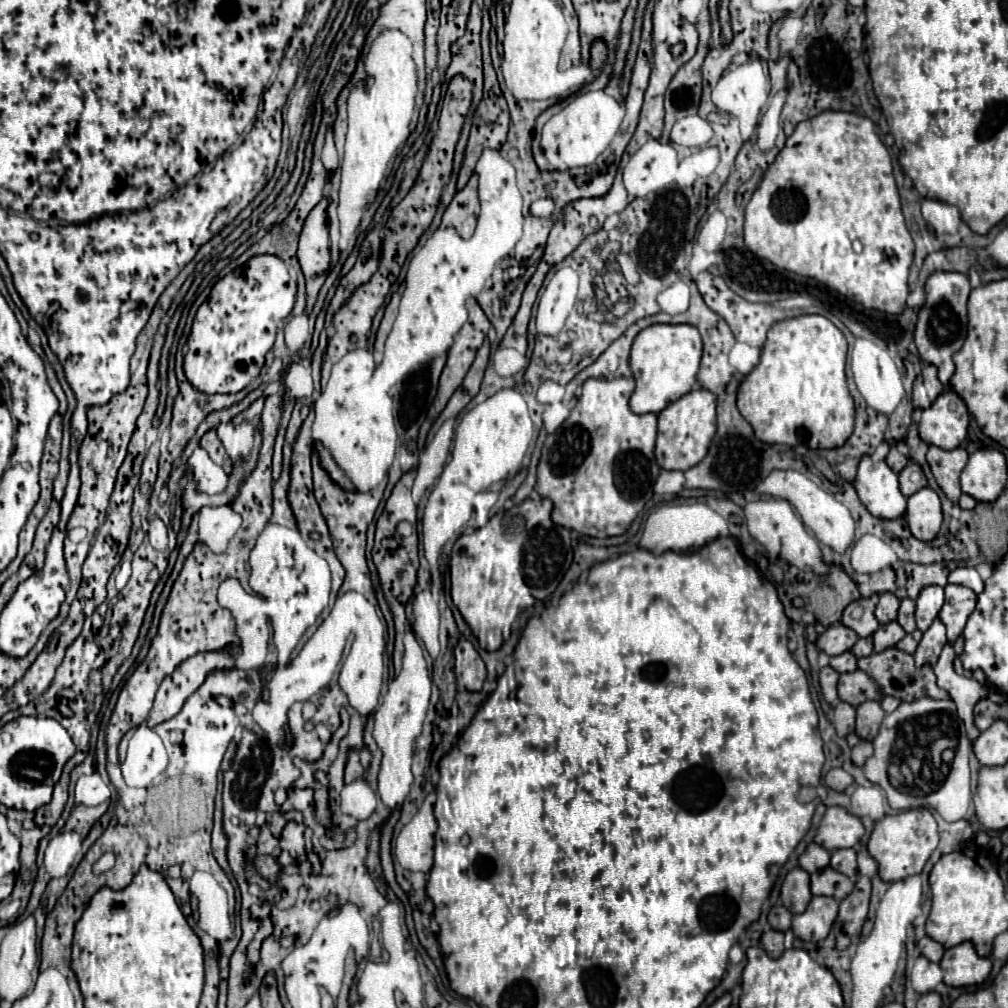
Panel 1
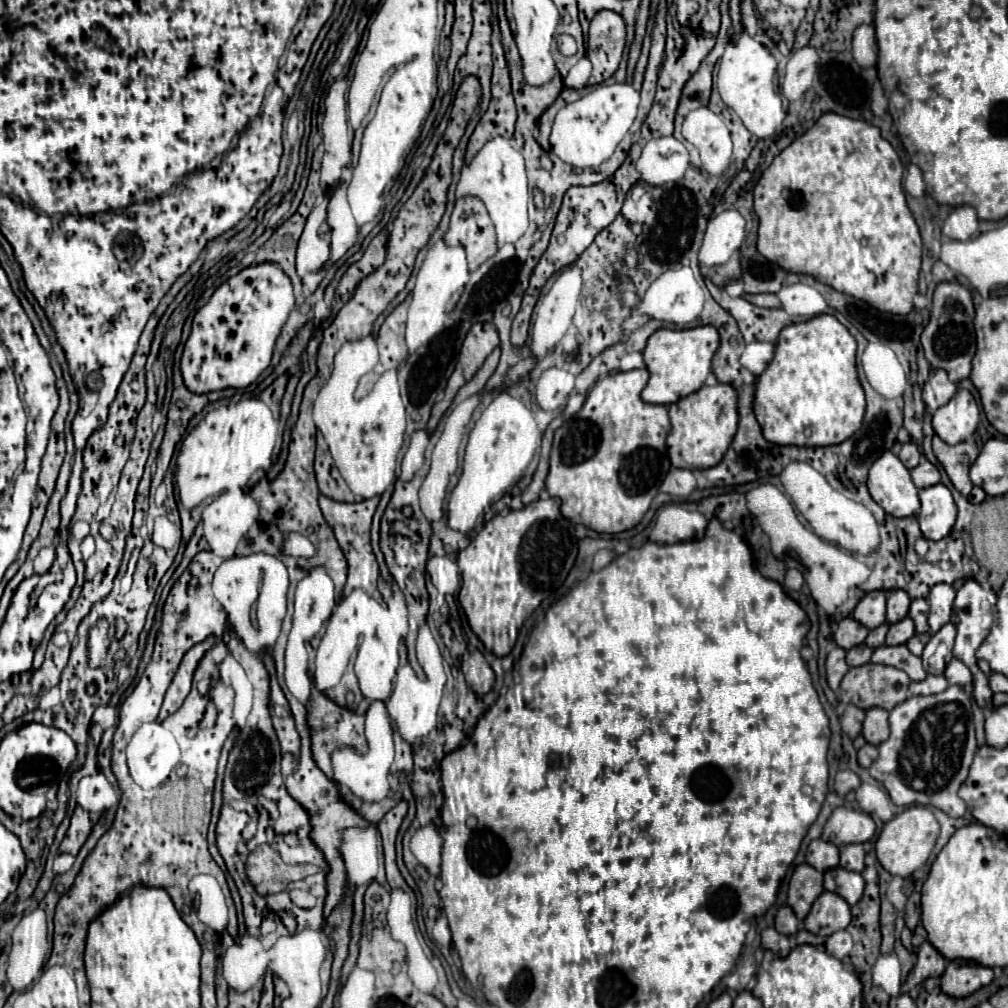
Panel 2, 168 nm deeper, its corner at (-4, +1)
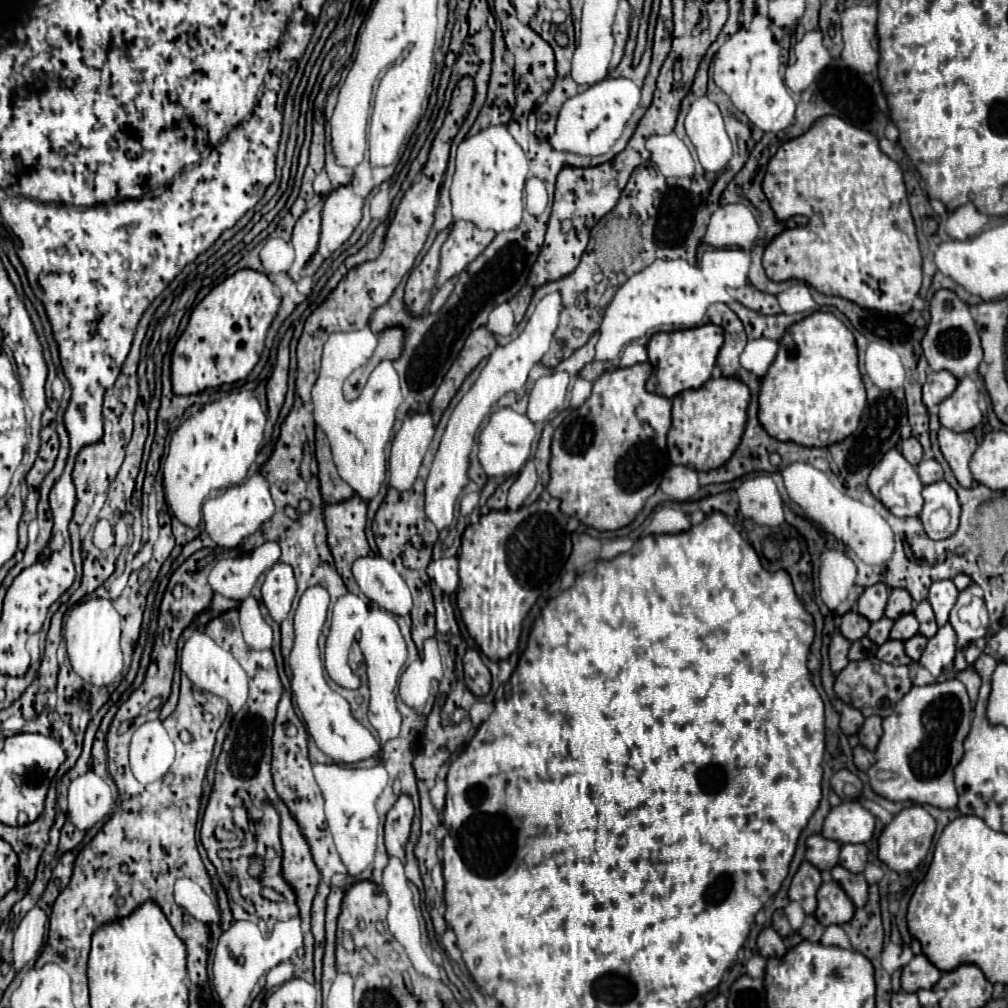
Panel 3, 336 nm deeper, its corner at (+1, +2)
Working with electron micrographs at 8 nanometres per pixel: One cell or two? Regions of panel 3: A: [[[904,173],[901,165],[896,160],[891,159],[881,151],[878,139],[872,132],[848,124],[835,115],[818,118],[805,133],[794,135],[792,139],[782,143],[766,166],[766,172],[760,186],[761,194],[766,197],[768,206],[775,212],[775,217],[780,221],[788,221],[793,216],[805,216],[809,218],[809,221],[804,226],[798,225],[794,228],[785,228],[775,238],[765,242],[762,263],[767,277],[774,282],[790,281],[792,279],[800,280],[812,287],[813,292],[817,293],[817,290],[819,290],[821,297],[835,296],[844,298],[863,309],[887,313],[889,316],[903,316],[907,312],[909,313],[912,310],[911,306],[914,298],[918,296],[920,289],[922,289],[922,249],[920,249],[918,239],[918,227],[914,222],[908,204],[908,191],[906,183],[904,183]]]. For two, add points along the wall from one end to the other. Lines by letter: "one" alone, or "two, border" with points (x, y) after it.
A: one

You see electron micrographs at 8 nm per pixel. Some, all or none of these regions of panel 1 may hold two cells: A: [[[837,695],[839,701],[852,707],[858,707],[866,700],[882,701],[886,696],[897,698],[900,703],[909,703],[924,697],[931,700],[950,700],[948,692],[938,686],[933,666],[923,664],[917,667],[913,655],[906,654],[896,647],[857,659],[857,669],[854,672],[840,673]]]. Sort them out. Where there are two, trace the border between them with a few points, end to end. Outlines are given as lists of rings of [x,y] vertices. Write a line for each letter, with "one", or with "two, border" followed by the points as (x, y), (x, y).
A: two, border (857, 669), (861, 669), (871, 679), (882, 697)

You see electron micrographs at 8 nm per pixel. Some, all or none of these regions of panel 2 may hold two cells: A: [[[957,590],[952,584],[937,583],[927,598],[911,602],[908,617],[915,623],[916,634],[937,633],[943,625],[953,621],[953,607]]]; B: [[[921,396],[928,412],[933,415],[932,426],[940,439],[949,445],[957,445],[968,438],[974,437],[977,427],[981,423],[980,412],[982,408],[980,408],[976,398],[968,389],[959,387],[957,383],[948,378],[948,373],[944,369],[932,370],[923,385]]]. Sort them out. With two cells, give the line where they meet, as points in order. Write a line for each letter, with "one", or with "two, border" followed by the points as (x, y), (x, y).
A: two, border (927, 598), (927, 616), (929, 634)
B: two, border (958, 386), (953, 395), (932, 413)

